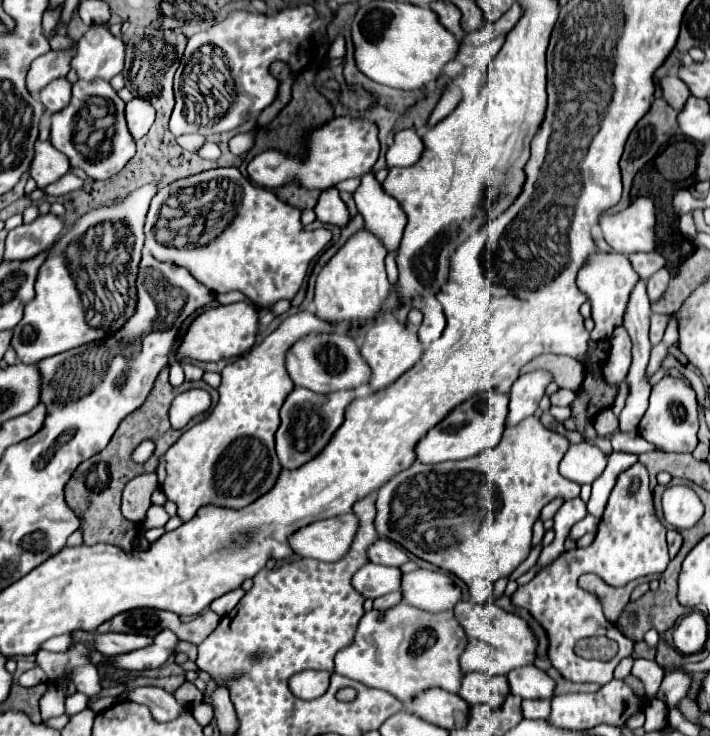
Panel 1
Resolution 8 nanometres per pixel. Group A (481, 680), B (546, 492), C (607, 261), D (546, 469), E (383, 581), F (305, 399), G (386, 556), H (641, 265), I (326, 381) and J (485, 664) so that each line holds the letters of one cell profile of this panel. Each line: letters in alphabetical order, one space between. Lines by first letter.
A
B D
C
E
F
G
H
I
J

